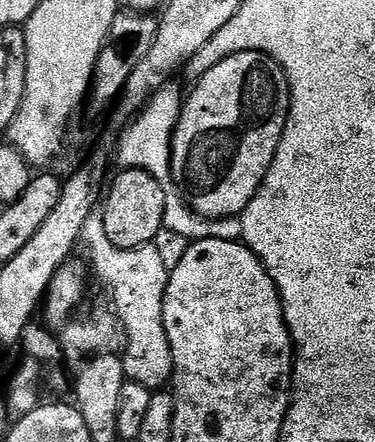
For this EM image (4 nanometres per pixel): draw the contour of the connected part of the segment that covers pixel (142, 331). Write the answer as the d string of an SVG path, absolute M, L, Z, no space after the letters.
M98 203L90 210L89 217L86 218L85 225L82 226L80 235L80 246L88 258L86 259L89 269L92 270L99 282L106 286L110 292L112 302L118 314L117 321L128 338L126 352L122 354L124 377L129 383L146 386L155 391L163 389L172 377L173 358L168 339L166 338L166 328L164 326L164 300L166 286L169 284L169 271L159 255L159 251L153 243L143 244L142 247L125 248L114 246L106 235L105 210L103 203Z

